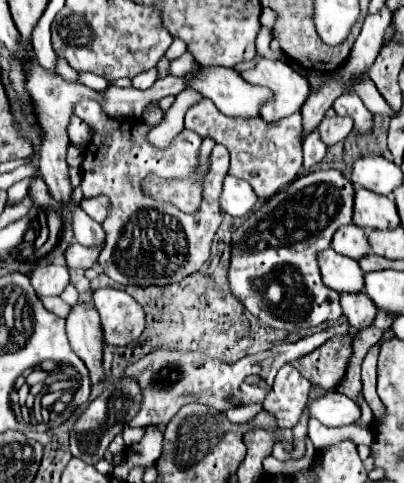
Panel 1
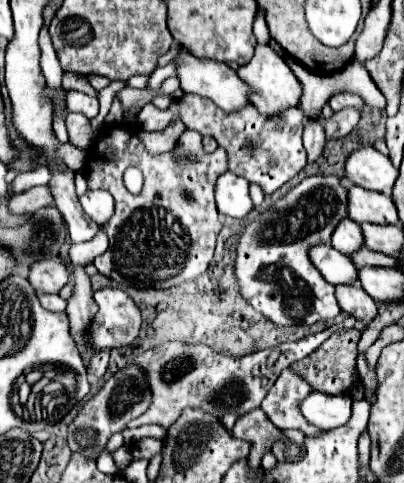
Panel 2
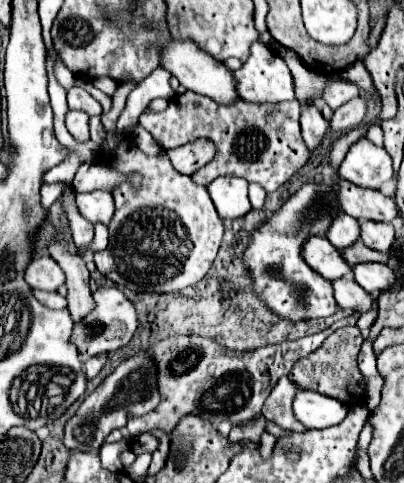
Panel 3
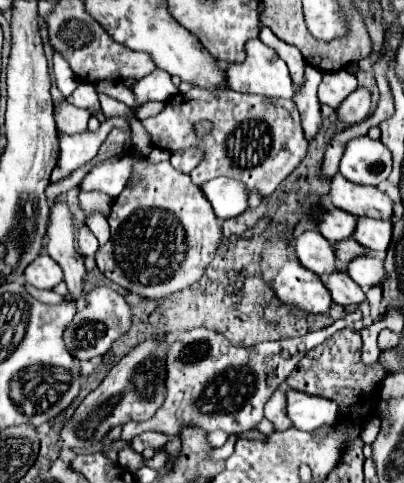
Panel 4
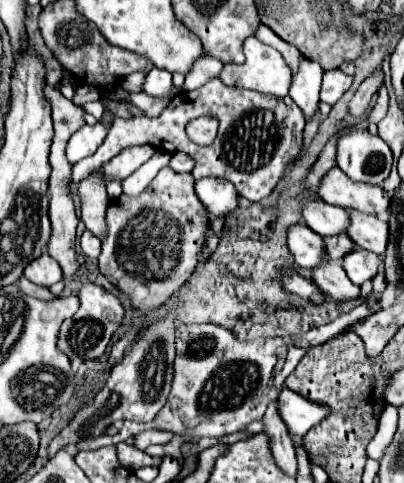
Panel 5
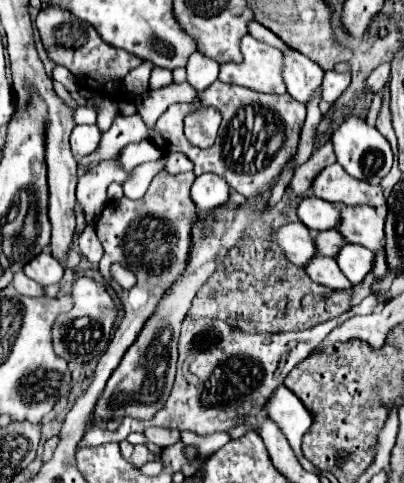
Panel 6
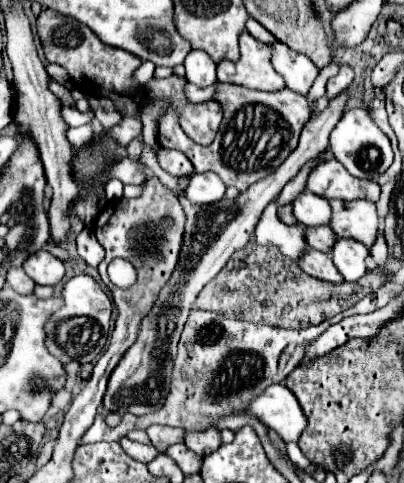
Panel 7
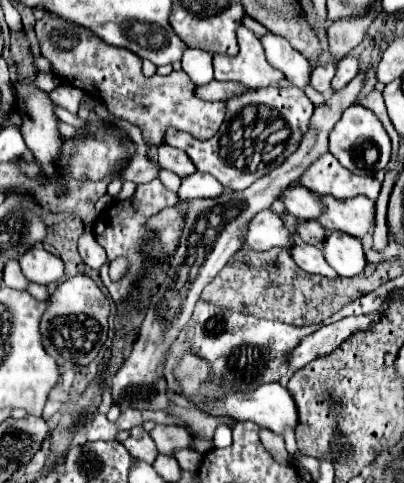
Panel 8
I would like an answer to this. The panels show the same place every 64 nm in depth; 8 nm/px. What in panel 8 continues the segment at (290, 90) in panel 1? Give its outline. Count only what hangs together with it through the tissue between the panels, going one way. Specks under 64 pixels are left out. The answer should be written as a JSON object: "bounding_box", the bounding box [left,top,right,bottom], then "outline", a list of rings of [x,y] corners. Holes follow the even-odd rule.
{"bounding_box":[214,26,284,88],"outline":[[[244,26],[238,30],[238,44],[238,56],[214,56],[216,80],[240,82],[246,88],[268,88],[284,80],[284,74],[268,64],[260,38]]]}

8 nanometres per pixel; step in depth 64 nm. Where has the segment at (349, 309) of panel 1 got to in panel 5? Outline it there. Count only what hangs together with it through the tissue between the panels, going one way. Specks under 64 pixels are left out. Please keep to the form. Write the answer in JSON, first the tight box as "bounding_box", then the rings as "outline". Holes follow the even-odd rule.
{"bounding_box":[312,260,360,302],"outline":[[[328,260],[320,268],[316,268],[316,272],[312,272],[312,280],[316,280],[316,284],[320,284],[324,294],[328,294],[330,298],[334,298],[338,302],[354,300],[360,296],[360,286],[352,284],[350,278],[346,276],[344,268],[334,260]]]}

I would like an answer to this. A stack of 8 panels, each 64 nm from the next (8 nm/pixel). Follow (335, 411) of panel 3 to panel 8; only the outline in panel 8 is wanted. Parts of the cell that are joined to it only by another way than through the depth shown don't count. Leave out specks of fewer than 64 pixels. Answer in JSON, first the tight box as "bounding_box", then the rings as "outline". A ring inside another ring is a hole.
{"bounding_box":[204,382,298,434],"outline":[[[278,382],[262,384],[254,392],[230,392],[230,394],[224,396],[224,400],[210,400],[204,406],[204,410],[214,414],[214,416],[230,416],[236,422],[246,422],[246,420],[256,422],[260,428],[268,428],[268,430],[272,430],[276,434],[284,434],[286,428],[296,430],[296,426],[298,426],[296,402],[290,396],[290,392]]]}

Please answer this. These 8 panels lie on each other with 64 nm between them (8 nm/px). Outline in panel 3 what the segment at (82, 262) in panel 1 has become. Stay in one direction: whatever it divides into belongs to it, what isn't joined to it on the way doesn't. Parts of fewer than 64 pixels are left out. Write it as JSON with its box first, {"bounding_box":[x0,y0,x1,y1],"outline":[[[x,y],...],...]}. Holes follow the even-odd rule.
{"bounding_box":[76,224,108,258],"outline":[[[94,224],[94,230],[96,230],[94,240],[88,244],[88,248],[84,248],[84,250],[78,248],[78,250],[76,250],[76,256],[84,258],[84,256],[88,256],[88,254],[96,254],[96,252],[106,250],[106,246],[108,246],[108,228],[106,228],[104,224]]]}

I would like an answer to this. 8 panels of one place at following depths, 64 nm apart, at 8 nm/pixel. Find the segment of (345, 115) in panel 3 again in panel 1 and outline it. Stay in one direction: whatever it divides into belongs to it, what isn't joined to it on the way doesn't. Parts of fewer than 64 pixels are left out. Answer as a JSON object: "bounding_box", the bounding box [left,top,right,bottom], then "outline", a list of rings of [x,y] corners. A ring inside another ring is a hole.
{"bounding_box":[318,116,352,146],"outline":[[[346,116],[346,118],[324,118],[318,126],[318,134],[320,134],[320,140],[324,140],[326,146],[334,146],[336,142],[342,142],[352,130],[352,120]]]}

